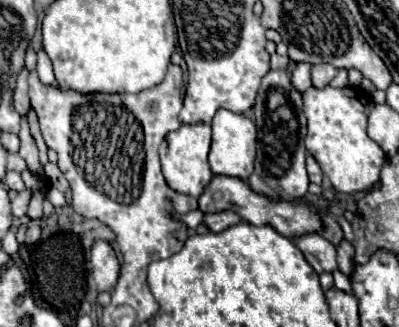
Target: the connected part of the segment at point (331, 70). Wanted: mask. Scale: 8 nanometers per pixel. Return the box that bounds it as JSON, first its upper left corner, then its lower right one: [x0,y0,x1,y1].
[312,63,338,87]

